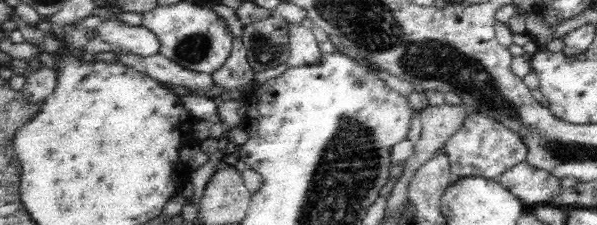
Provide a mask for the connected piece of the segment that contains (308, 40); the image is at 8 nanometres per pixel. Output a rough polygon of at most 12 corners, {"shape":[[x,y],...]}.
{"shape":[[294,25],[287,68],[316,64],[321,49],[312,30]]}

